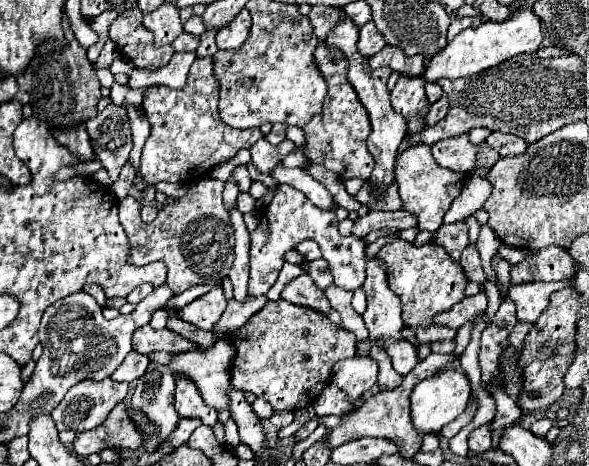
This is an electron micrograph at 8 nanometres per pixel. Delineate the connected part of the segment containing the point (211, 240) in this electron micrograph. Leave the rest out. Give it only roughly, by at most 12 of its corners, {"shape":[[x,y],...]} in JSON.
{"shape":[[204,176],[150,224],[120,200],[128,262],[166,262],[174,294],[234,262],[224,182]]}

